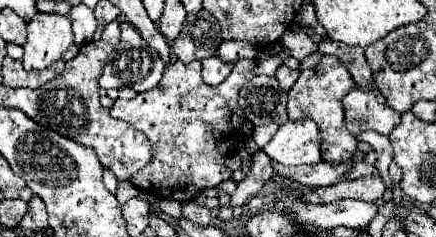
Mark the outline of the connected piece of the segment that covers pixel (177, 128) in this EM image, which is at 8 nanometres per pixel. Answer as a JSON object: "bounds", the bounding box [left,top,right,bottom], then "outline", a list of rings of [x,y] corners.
{"bounds":[111,59,255,202],"outline":[[[241,59],[231,75],[217,87],[209,87],[201,79],[201,61],[175,61],[165,69],[159,85],[139,93],[135,99],[117,99],[111,107],[111,117],[121,119],[143,131],[153,147],[153,159],[132,177],[132,183],[161,199],[183,202],[193,185],[197,193],[231,179],[225,167],[225,157],[245,139],[243,125],[247,123],[237,105],[239,89],[253,77],[255,63]]]}

